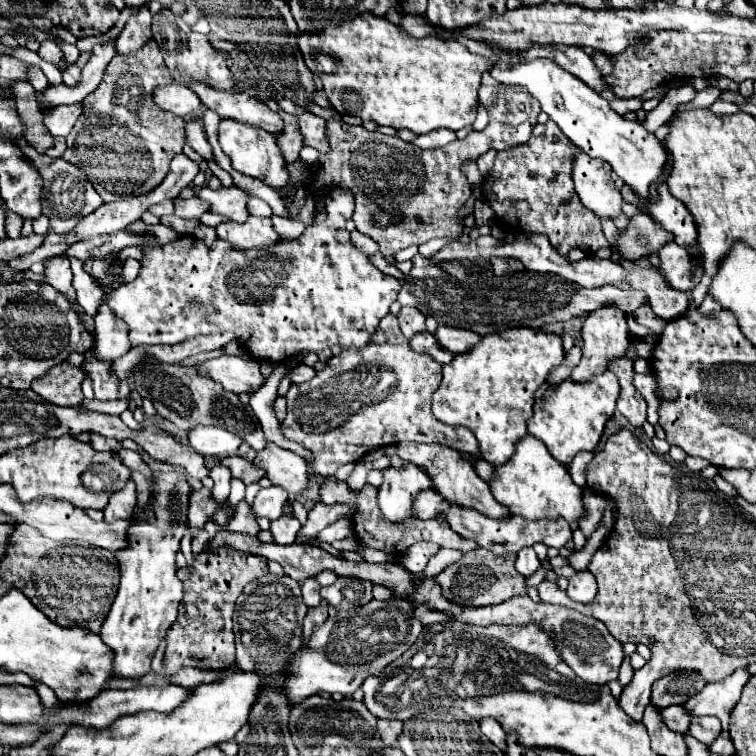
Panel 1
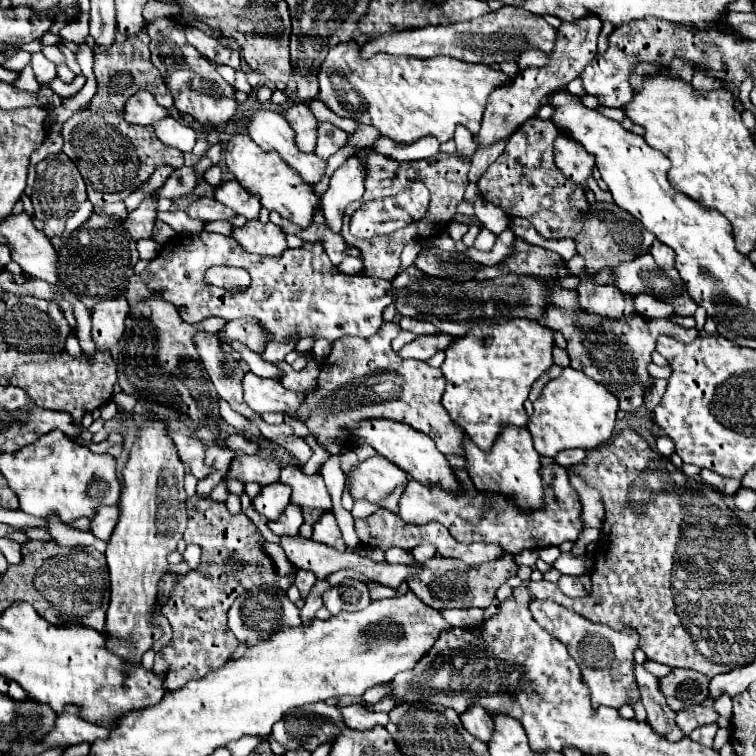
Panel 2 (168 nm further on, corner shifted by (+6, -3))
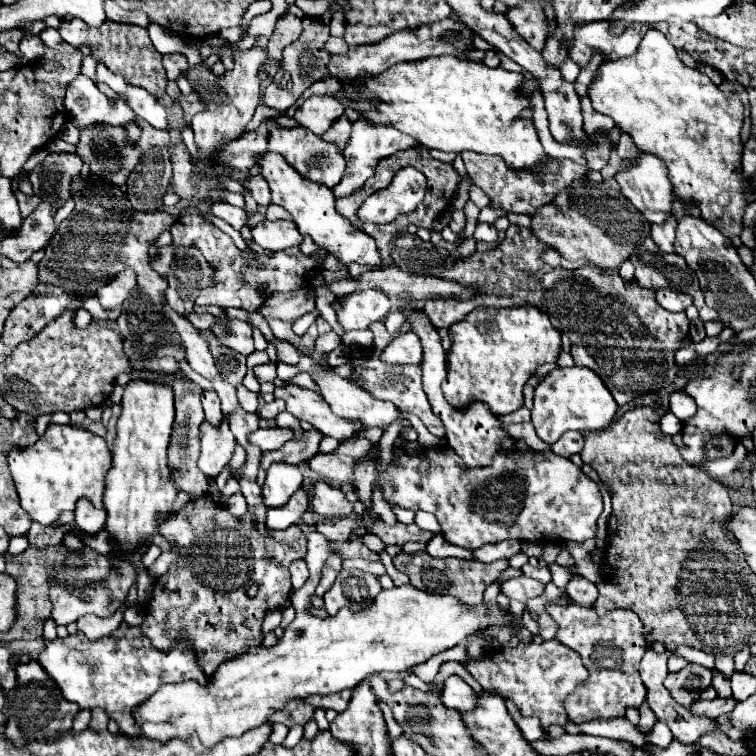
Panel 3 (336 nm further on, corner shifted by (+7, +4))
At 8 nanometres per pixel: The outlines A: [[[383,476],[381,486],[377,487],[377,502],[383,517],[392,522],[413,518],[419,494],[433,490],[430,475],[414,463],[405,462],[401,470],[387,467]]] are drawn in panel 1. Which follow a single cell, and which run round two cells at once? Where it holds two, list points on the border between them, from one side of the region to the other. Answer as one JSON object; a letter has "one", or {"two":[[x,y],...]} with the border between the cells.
{"A":"one"}

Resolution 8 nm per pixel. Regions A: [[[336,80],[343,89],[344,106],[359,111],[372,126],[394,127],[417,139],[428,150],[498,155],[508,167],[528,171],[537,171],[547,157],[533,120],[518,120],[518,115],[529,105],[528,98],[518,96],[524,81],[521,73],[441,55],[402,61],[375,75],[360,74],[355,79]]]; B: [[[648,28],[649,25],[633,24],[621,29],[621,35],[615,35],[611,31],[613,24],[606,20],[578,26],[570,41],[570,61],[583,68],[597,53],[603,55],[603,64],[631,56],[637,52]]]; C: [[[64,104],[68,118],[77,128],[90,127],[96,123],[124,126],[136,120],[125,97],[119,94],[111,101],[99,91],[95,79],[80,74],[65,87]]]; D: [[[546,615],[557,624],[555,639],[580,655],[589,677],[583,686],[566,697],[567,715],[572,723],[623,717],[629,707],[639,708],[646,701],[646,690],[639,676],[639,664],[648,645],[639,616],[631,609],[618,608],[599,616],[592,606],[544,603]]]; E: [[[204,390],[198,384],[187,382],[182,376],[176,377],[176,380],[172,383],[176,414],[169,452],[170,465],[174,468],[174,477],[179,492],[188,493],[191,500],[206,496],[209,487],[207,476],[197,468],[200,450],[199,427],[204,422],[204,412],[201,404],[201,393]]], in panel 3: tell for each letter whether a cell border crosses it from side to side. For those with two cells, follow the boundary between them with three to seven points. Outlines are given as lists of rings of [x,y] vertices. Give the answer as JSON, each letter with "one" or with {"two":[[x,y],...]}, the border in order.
{"A":"one","B":"one","C":"one","D":"one","E":"one"}

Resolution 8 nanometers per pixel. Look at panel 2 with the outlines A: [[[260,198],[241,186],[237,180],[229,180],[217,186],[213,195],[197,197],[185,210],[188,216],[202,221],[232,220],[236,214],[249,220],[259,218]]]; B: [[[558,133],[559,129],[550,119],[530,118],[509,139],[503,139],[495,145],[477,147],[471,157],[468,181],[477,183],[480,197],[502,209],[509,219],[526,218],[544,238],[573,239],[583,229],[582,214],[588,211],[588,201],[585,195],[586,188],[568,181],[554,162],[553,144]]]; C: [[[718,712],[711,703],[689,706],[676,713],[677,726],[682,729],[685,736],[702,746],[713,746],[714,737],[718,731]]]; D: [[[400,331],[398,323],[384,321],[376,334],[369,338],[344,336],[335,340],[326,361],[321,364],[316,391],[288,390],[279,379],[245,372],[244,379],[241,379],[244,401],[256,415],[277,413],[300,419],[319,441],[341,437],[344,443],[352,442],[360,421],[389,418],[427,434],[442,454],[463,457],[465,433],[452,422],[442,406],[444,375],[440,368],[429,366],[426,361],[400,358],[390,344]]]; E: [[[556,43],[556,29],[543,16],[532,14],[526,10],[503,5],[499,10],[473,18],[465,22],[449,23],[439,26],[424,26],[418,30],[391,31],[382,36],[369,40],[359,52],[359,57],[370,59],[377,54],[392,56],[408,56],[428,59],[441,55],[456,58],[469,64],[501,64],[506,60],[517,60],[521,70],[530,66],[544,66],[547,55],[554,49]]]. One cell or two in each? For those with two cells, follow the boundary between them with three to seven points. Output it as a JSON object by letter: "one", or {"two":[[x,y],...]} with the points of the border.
{"A":{"two":[[213,195],[216,200],[236,213]]},"B":{"two":[[508,139],[504,149],[481,174],[477,183]]},"C":{"two":[[716,723],[711,722],[699,725],[688,735]]},"D":{"two":[[307,391],[304,401],[298,409],[298,416],[300,418]]},"E":{"two":[[547,54],[539,48],[531,47],[525,49],[517,59]]}}

